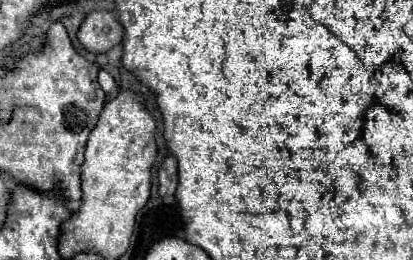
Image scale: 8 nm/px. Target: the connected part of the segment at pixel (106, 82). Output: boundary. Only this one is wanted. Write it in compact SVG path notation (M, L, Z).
M100 70L100 74L98 74L98 82L100 82L100 86L102 86L102 90L106 92L106 94L110 94L110 92L114 92L118 86L116 86L116 80L114 80L114 76L108 72L108 70Z

